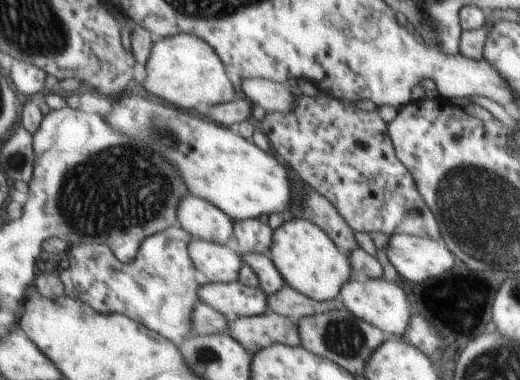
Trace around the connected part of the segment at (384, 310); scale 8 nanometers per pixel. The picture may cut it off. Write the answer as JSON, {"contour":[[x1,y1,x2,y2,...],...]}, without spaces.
{"contour":[[380,277,361,281,347,280,342,285,337,297,346,310,349,310,356,318,382,330,386,337,401,336,406,325,409,324,407,297,401,291,401,287,397,287,397,282,389,283]]}

